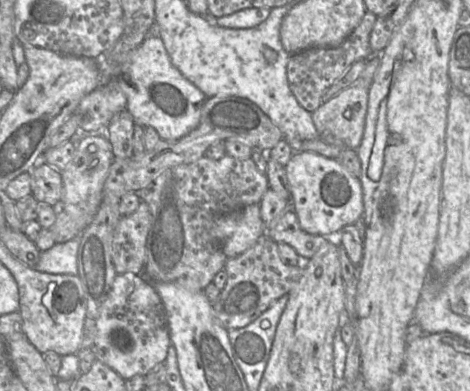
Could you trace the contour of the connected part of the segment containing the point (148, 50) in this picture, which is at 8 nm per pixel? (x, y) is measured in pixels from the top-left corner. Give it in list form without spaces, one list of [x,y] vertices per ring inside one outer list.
[[[148,35],[142,44],[132,52],[111,54],[108,51],[95,59],[101,73],[101,84],[105,84],[109,80],[118,82],[127,98],[126,110],[132,115],[135,124],[153,127],[160,138],[167,141],[178,140],[198,126],[202,107],[207,97],[172,64],[159,35]]]

